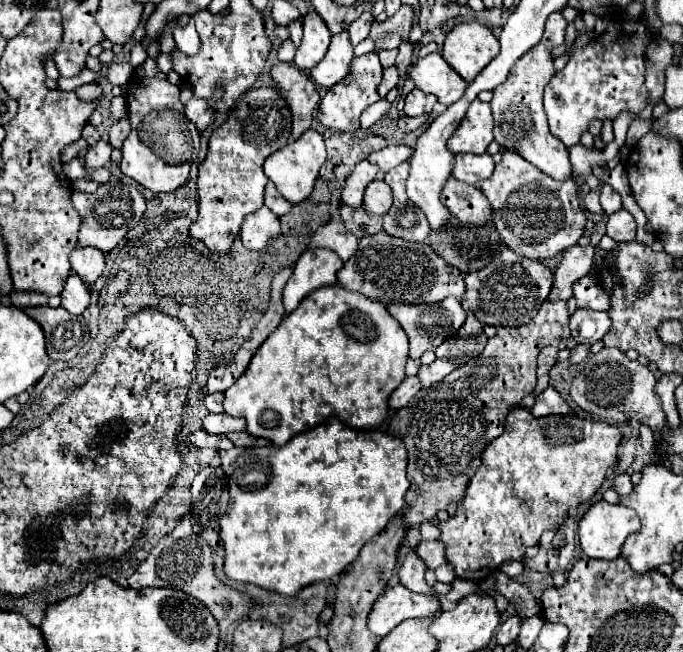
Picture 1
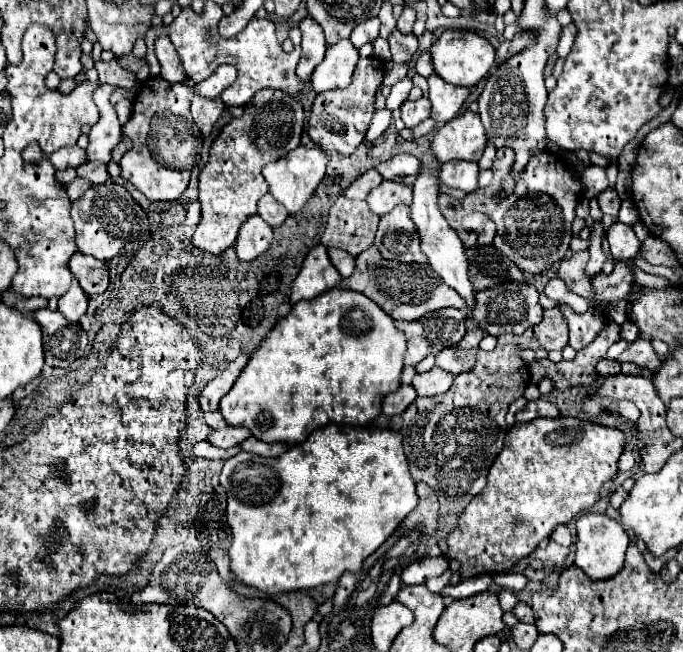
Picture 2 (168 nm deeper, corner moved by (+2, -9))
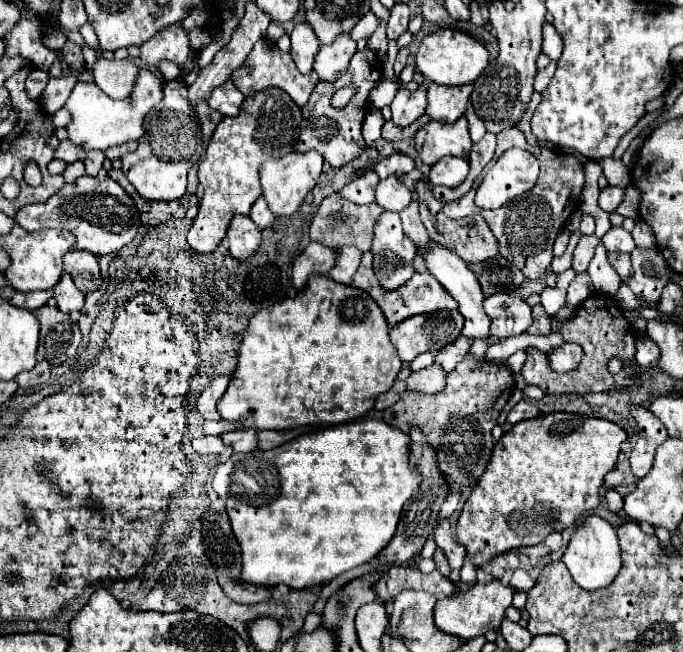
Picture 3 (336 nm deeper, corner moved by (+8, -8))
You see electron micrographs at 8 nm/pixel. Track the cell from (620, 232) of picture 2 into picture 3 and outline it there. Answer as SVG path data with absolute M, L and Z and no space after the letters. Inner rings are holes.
M611 228L605 236L603 236L603 246L611 252L611 250L617 250L617 252L633 252L635 248L635 242L631 238L631 234L625 230L625 228Z

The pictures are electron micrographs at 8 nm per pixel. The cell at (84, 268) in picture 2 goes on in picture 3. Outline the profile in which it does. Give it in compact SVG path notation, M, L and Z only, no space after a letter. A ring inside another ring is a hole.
M69 250L63 256L63 268L65 272L73 278L75 286L87 294L93 290L99 290L103 280L99 274L99 264L97 264L97 256L87 252L87 250Z

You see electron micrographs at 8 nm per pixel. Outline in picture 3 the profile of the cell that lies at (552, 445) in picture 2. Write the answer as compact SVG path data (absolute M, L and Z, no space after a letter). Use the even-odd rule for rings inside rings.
M567 412L543 414L509 428L495 444L491 460L475 490L467 498L457 522L457 538L467 548L465 564L461 568L461 584L473 586L477 582L475 570L497 554L519 546L539 544L551 532L571 528L587 510L597 508L603 476L615 468L617 454L625 440L627 432L615 422Z

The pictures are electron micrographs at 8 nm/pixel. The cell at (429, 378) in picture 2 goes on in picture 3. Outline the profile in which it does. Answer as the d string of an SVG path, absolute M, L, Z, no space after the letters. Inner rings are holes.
M433 364L429 368L413 372L407 378L407 388L423 392L423 394L435 394L443 386L445 386L445 372L443 372L443 368L439 368L439 364Z

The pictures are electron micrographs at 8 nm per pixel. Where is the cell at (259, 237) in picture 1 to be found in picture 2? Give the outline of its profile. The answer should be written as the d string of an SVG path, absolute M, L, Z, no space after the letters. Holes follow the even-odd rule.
M251 215L239 229L235 241L235 251L241 261L253 261L269 249L273 241L273 229L261 219L261 215Z

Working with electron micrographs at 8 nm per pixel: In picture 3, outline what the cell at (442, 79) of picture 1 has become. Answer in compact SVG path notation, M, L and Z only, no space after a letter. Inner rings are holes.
M429 84L427 114L437 122L455 122L465 114L473 84L465 86L439 86Z

